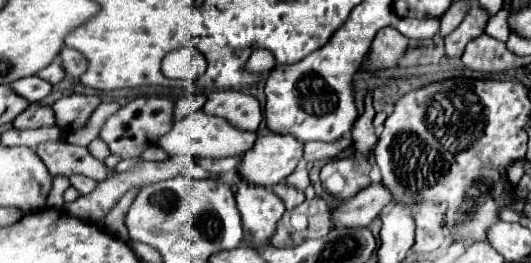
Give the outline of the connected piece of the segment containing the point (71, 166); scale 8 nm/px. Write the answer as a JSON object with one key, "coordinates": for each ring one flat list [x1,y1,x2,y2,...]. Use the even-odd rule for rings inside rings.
{"coordinates":[[66,141,42,143,36,149,36,153,44,161,44,165,52,173,52,177,56,177,56,175,70,177,74,173,80,173,94,181,104,181,116,173,116,169,110,169,102,161,92,157,86,147,76,147]]}

